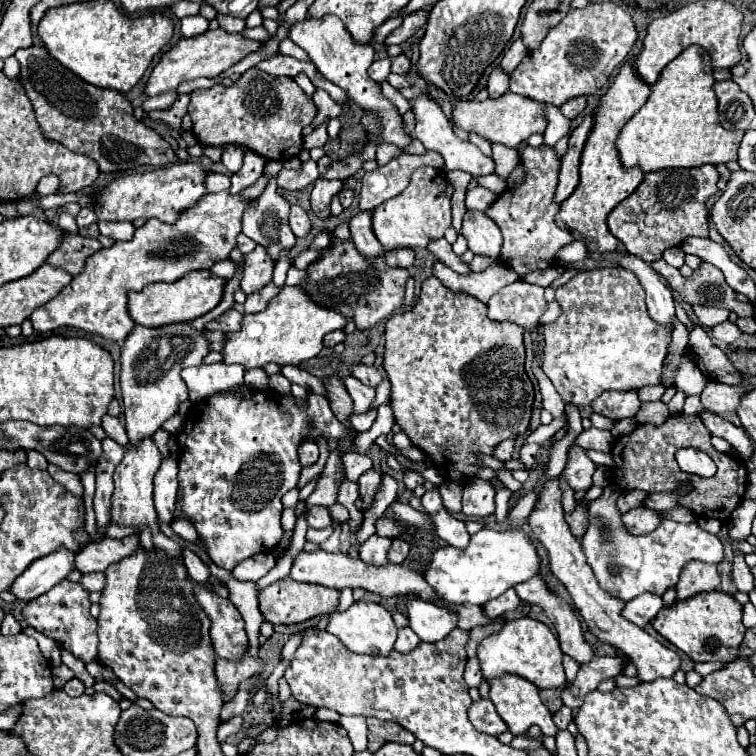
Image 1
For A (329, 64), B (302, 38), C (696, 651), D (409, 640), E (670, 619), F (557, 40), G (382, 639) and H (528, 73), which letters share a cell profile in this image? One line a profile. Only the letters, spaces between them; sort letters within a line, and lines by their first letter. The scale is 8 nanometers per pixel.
A B
C E
D
F H
G

